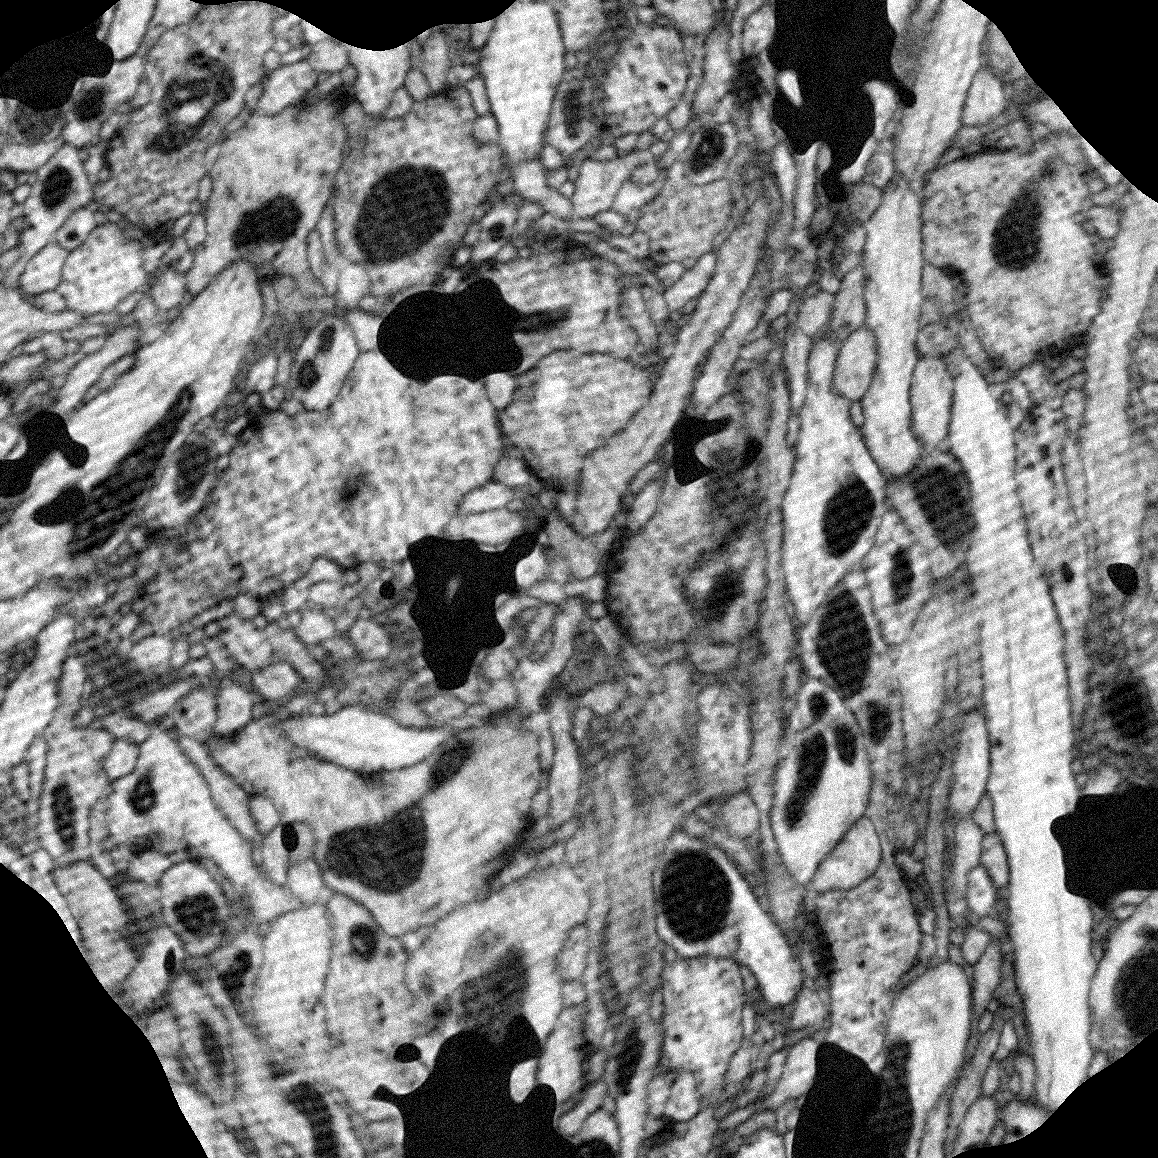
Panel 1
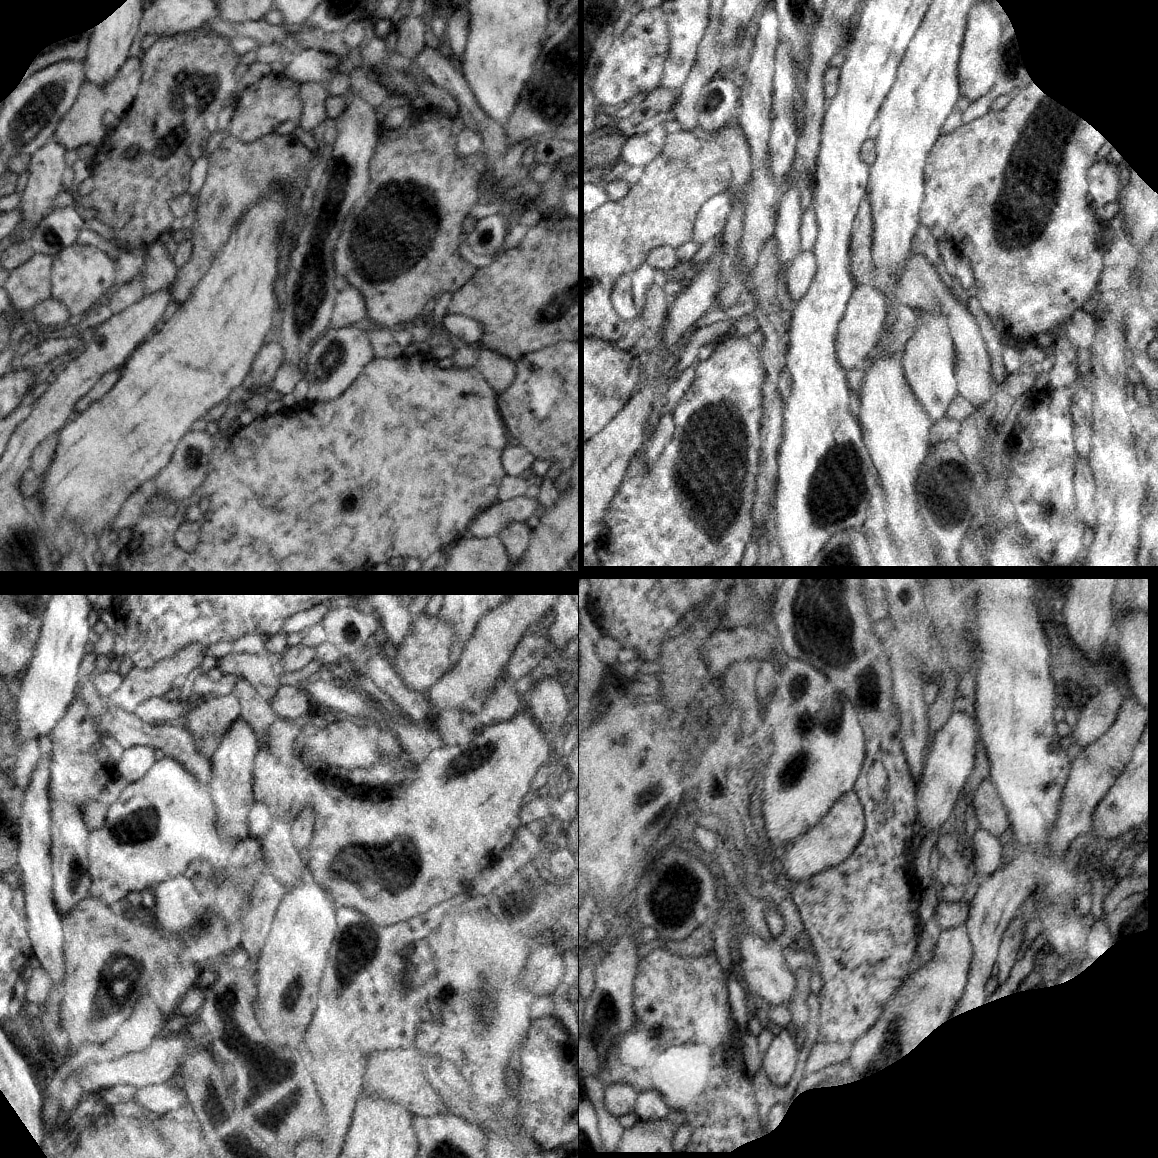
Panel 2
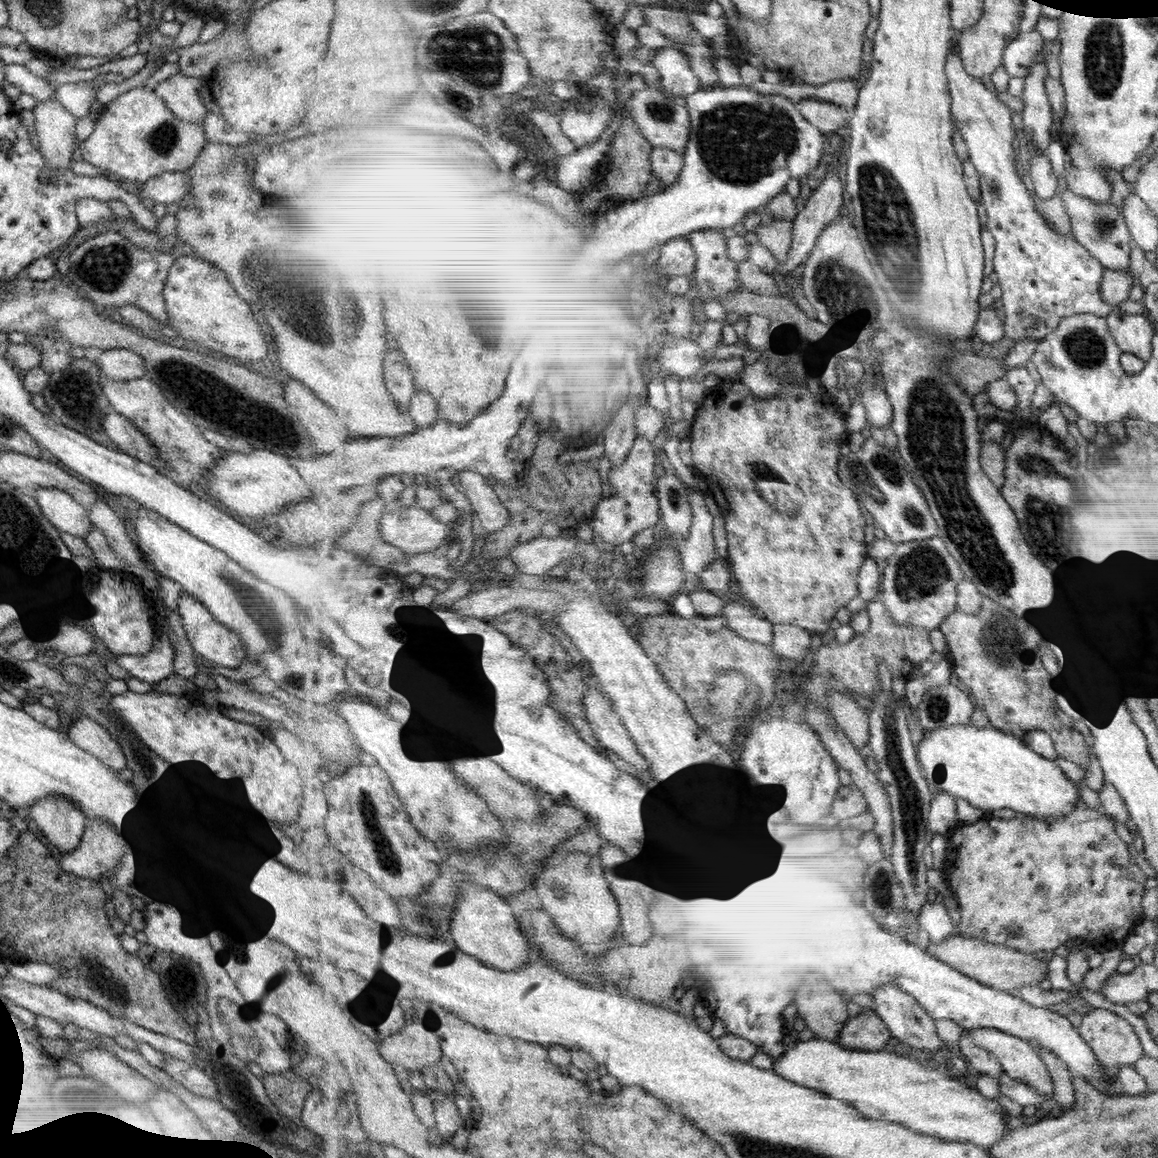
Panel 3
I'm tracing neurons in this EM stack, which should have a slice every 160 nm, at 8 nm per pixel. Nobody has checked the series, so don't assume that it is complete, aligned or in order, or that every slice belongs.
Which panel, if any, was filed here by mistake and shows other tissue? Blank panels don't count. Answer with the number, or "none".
none

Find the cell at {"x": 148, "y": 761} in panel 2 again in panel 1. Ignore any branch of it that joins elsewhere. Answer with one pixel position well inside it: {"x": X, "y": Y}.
{"x": 120, "y": 758}

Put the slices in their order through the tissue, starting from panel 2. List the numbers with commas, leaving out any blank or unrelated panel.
2, 1, 3

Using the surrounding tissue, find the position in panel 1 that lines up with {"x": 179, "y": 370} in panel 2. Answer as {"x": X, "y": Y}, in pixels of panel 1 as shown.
{"x": 183, "y": 363}

